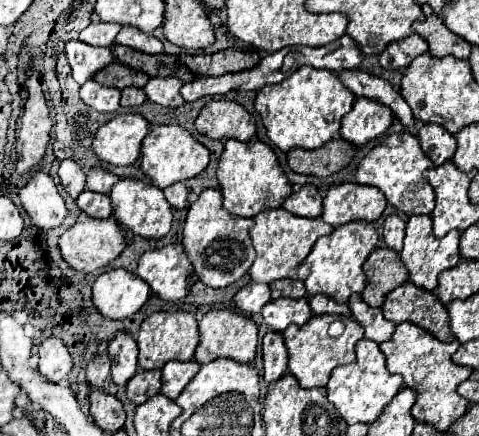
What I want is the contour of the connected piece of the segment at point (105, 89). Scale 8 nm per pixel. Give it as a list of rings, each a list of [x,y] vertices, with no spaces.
[[[89,80],[81,86],[81,100],[95,108],[97,112],[117,112],[121,92],[111,86],[101,86],[95,80]]]

